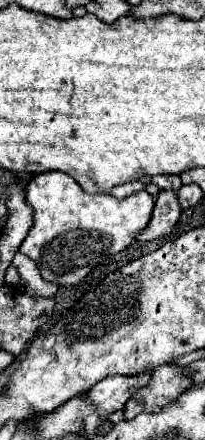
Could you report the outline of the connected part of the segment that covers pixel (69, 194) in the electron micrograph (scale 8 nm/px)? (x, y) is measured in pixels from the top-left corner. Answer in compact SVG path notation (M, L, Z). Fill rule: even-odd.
M63 171L33 175L25 189L25 201L33 207L33 225L19 251L37 263L45 281L57 285L81 283L109 255L127 249L149 223L155 205L155 199L147 191L125 199L115 199L109 193L89 195Z

